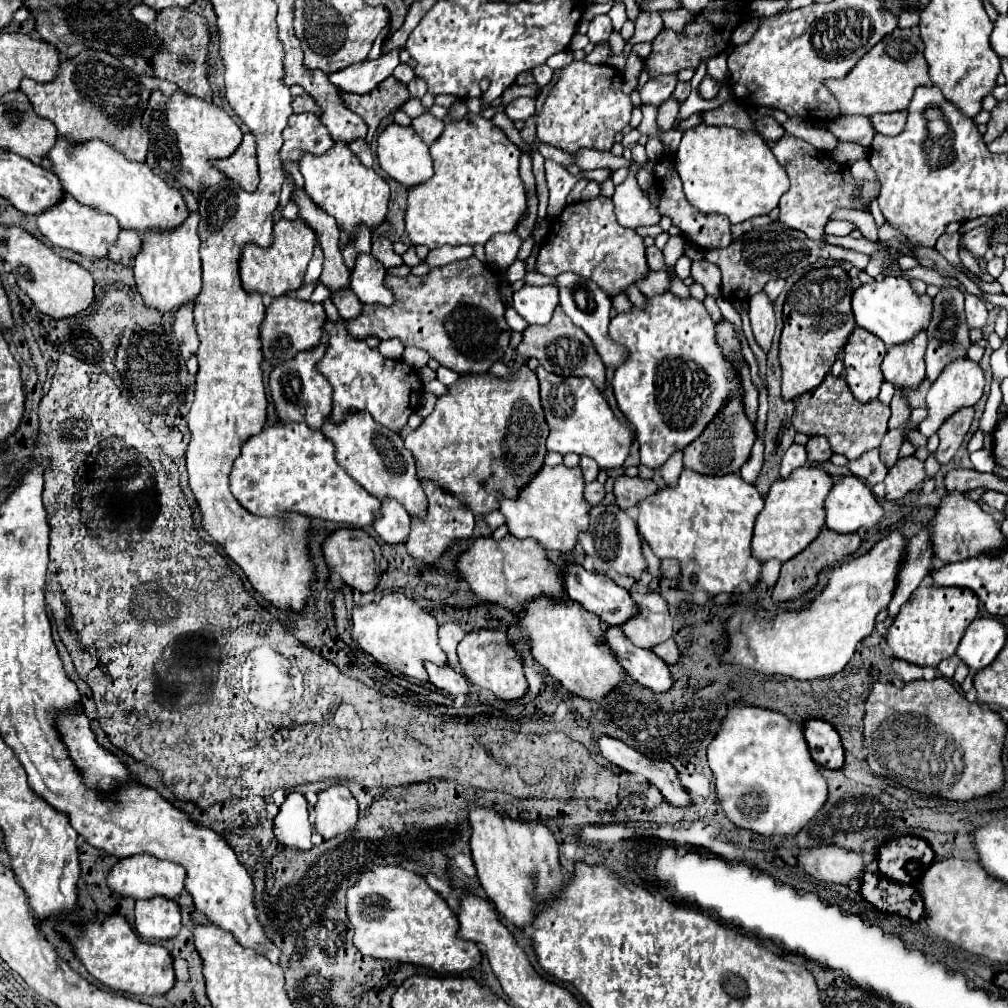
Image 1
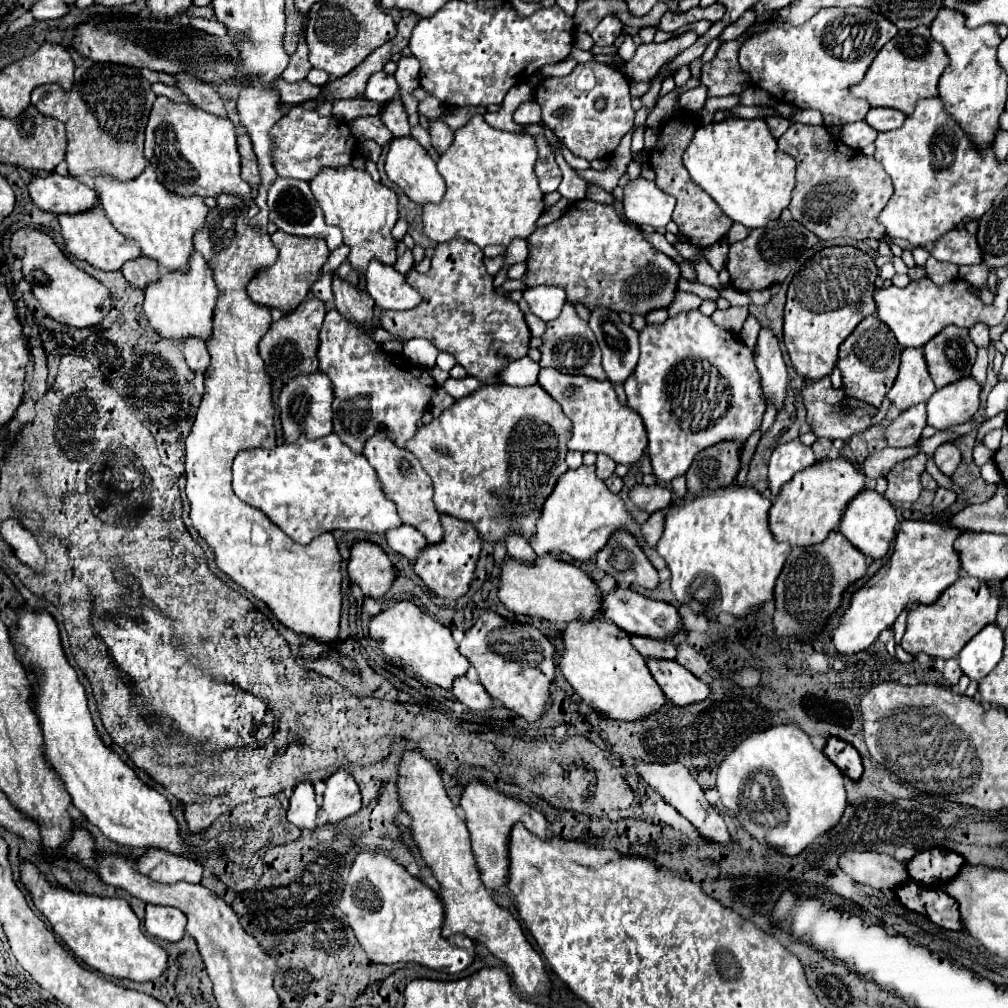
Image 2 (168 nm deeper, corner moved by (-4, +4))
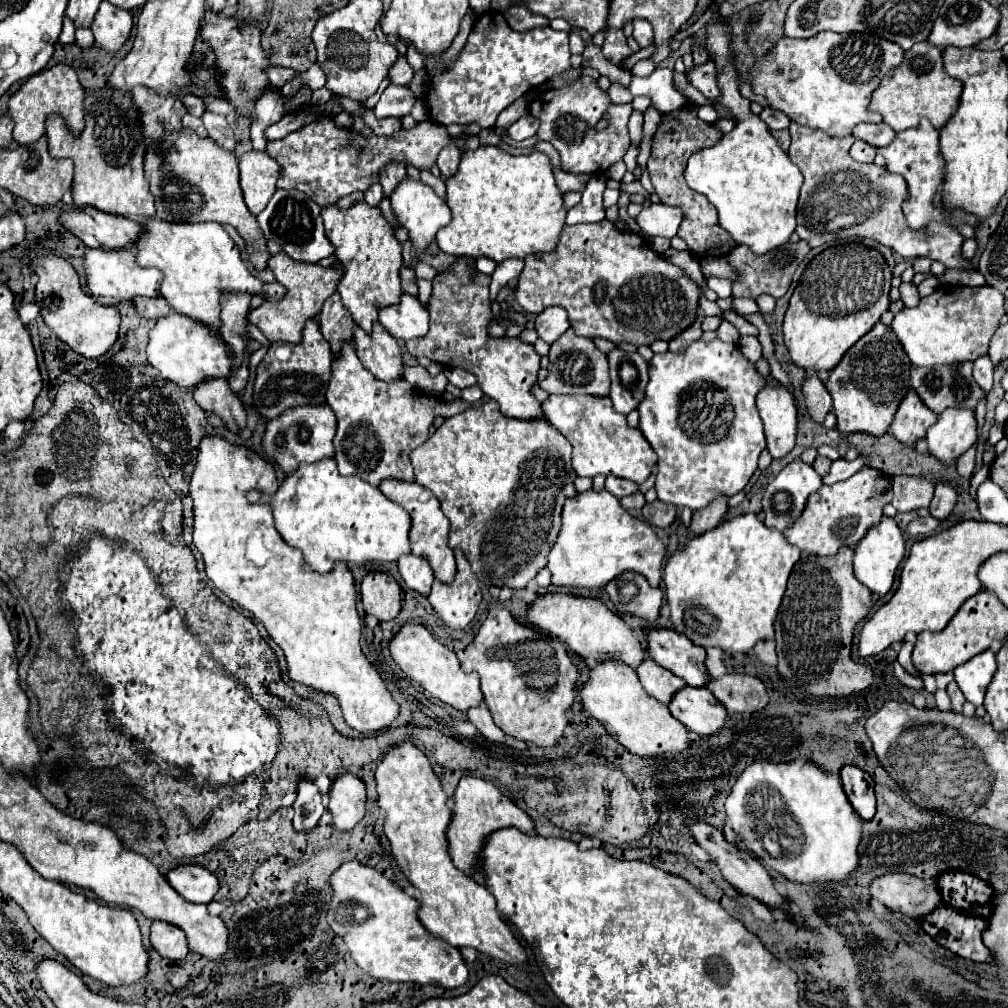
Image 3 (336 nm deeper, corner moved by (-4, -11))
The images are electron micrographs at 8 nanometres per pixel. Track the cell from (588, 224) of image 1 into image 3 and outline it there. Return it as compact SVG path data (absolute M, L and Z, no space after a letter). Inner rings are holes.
M608 219L584 225L564 225L554 251L532 253L524 263L524 271L516 285L518 305L528 313L540 313L550 305L564 307L576 335L604 337L612 343L628 341L634 345L650 345L656 339L670 341L694 321L698 311L698 285L680 267L652 251L636 233L622 233Z

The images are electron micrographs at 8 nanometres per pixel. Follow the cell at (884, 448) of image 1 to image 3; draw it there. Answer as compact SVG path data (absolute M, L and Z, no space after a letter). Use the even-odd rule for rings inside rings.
M858 455L854 461L848 461L848 459L836 459L834 463L832 463L832 469L830 469L830 473L824 477L824 483L828 483L828 485L832 485L832 483L836 483L836 481L842 481L842 479L848 479L852 473L856 473L856 471L860 471L862 467L866 467L870 463L870 457L868 455Z

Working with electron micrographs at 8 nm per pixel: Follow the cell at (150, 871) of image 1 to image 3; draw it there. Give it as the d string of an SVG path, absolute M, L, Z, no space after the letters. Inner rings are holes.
M180 865L164 877L174 891L192 903L210 903L218 891L218 879L198 865Z

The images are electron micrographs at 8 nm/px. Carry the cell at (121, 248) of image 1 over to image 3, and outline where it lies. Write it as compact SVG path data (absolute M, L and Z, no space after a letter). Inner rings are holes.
M160 295L158 297L134 297L132 303L138 309L138 313L146 319L158 319L158 317L170 313L168 303Z

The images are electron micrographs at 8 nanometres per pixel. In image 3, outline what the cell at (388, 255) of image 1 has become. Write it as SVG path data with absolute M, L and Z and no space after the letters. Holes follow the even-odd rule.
M402 267L400 269L400 279L402 279L402 291L408 295L418 295L418 287L416 287L416 275L412 267Z

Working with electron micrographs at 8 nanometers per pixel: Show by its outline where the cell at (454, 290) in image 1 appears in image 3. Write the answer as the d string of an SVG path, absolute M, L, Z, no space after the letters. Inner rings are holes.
M458 257L446 271L438 273L432 279L432 295L428 301L430 331L420 339L406 341L406 349L414 357L424 355L432 361L442 363L444 367L462 367L462 369L470 371L472 375L476 375L478 385L484 391L484 395L494 399L506 417L516 417L516 419L542 417L540 403L530 395L530 387L536 383L536 373L540 369L540 355L534 351L532 345L524 343L520 337L492 337L488 333L490 323L496 319L492 313L492 307L490 307L488 285L490 285L490 277L472 269L470 257Z

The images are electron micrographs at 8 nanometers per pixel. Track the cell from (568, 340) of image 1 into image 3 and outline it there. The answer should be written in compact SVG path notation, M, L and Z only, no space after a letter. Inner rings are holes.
M568 329L556 343L550 345L550 365L548 365L548 377L540 381L540 387L548 393L568 393L568 395L608 395L608 361L602 351L598 351L588 337L576 335L572 329Z

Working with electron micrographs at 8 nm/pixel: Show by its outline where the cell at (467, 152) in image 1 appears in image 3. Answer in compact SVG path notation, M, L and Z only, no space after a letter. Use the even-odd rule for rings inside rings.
M480 145L476 151L462 153L458 171L446 179L446 205L452 211L452 221L436 233L440 251L454 257L490 257L496 263L502 263L510 257L524 259L536 251L552 251L558 243L558 235L566 217L562 207L562 193L554 183L548 157L540 151L532 155L510 155L508 151L494 145Z

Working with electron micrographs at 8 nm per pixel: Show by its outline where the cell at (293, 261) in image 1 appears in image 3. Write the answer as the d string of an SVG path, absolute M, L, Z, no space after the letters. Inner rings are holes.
M284 251L268 259L268 267L276 275L276 281L286 287L286 295L280 301L264 301L260 307L252 309L248 313L248 321L256 325L264 337L274 343L274 341L284 341L284 343L298 343L302 339L302 329L308 319L312 319L324 305L324 301L336 291L336 285L342 277L342 269L334 267L322 267L316 263L300 263L290 259Z

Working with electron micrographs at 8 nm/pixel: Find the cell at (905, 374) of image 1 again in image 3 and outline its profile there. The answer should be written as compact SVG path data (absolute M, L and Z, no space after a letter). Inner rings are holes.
M910 389L894 413L890 433L904 445L914 447L914 441L924 437L926 429L932 423L936 423L936 419L938 419L938 415L922 403L922 399L918 397L916 391Z

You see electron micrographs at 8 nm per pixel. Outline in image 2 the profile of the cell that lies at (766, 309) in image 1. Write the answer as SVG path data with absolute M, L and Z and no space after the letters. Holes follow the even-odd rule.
M762 328L756 348L754 348L754 362L756 370L760 374L760 384L764 398L776 406L780 412L786 402L786 384L788 384L788 372L786 364L782 360L782 352L778 348L776 336L768 330Z

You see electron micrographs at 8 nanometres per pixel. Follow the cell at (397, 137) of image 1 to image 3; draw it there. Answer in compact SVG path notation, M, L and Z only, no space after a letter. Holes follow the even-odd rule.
M406 175L396 185L396 189L390 195L390 201L392 201L392 209L394 209L396 217L402 221L402 225L406 227L406 231L410 235L410 241L414 245L414 257L418 257L418 253L430 245L430 241L434 239L434 235L440 227L450 223L450 209L448 209L446 201L440 199L430 185L416 181L410 175Z

